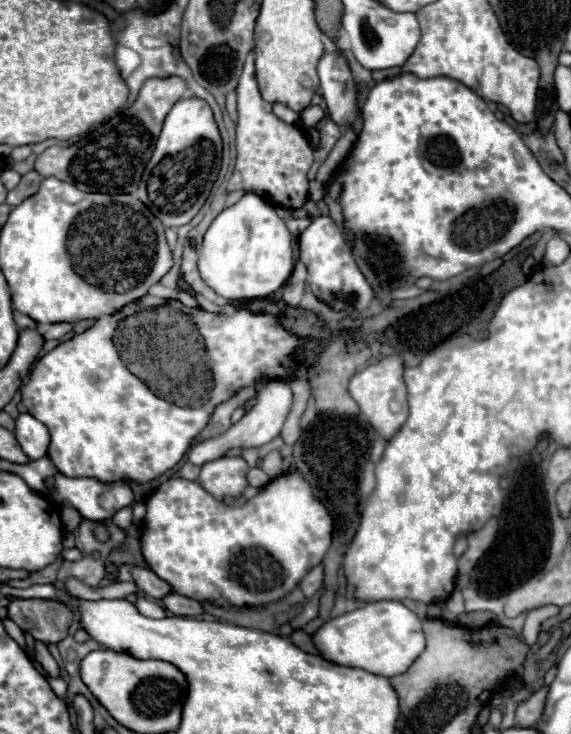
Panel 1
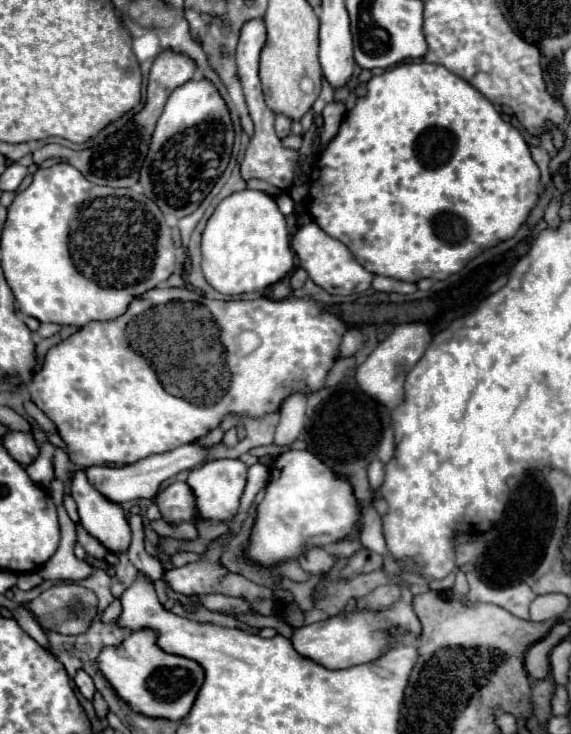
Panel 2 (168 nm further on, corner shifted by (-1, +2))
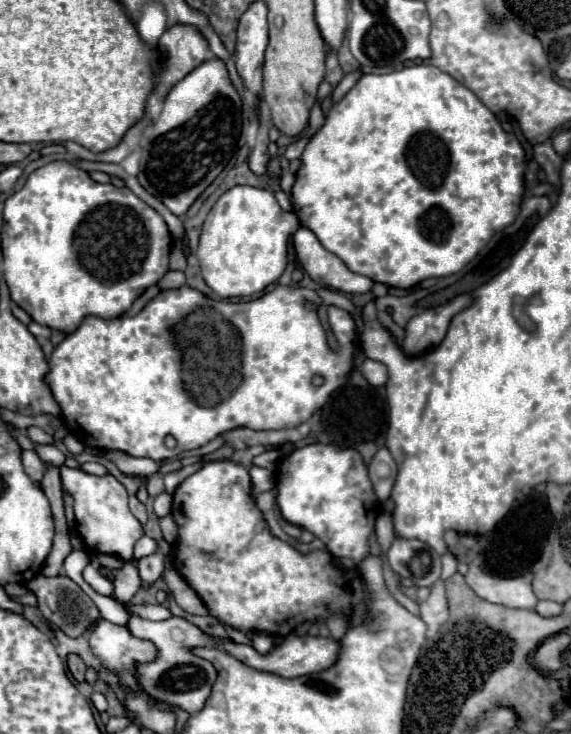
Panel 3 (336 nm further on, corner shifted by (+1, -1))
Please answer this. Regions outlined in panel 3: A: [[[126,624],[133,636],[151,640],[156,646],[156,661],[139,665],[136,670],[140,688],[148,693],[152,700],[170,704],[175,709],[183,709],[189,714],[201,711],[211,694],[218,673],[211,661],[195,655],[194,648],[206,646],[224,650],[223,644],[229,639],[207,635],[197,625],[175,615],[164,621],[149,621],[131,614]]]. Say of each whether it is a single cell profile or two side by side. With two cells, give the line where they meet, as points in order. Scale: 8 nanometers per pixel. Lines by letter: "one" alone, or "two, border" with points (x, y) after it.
A: one

